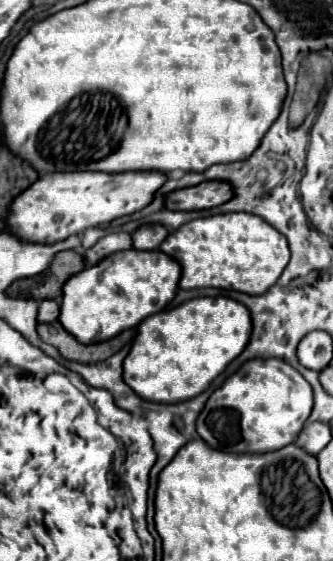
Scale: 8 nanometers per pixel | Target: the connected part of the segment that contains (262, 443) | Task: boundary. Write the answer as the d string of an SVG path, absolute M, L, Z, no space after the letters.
M256 358L246 362L208 398L202 414L198 416L196 428L210 448L236 454L260 454L292 444L310 412L310 384L284 360Z

